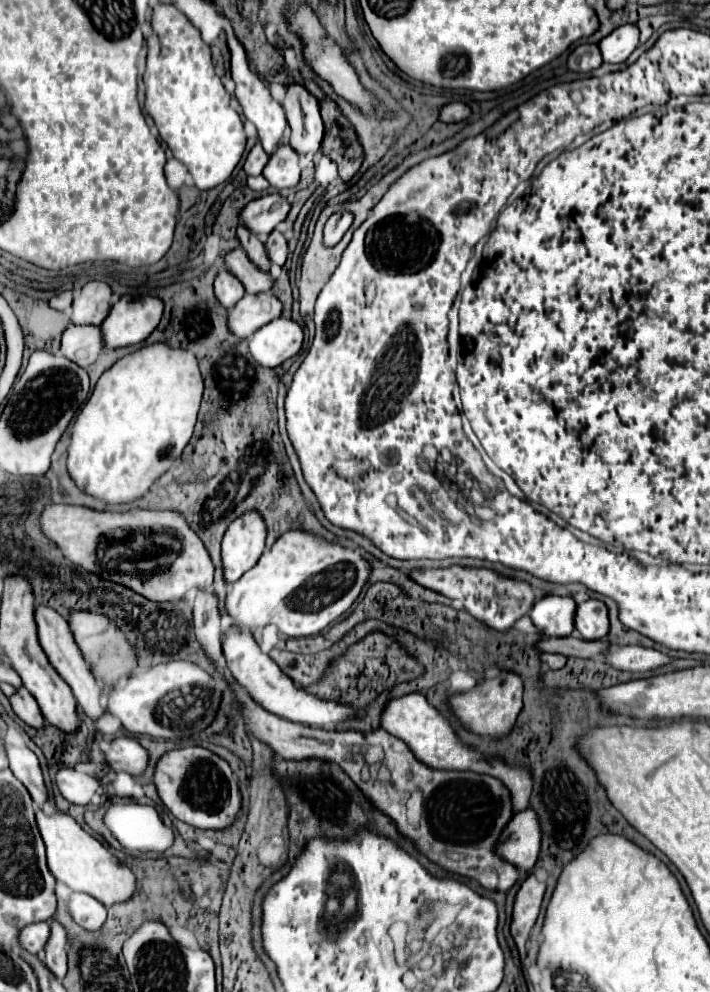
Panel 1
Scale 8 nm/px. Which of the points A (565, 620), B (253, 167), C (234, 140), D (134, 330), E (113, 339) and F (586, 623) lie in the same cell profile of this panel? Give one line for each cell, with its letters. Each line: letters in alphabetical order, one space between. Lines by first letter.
A
B
C
D E
F

